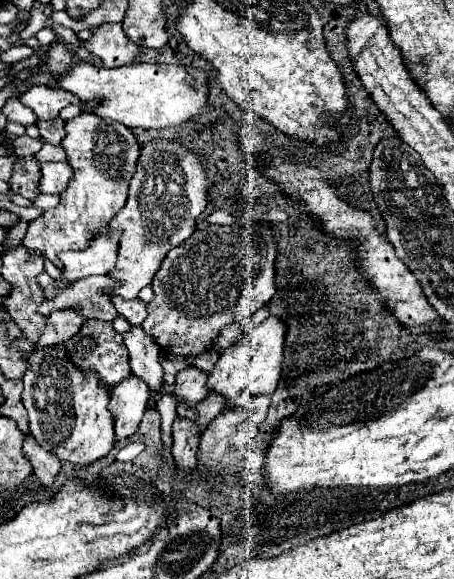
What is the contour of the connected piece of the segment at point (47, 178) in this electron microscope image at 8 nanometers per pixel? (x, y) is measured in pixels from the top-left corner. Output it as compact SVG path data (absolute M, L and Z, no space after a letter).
M40 162L40 172L38 190L44 194L60 194L72 176L72 168L66 162Z

